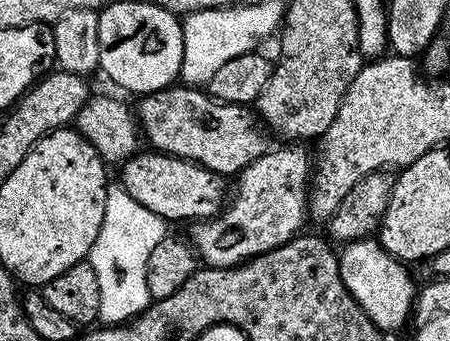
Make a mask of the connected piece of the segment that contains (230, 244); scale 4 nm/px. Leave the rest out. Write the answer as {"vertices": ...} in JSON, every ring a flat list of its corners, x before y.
{"vertices":[[287,143,284,149,272,148,262,153,249,167,245,167,237,175,239,186,235,189,235,198,226,202,225,208,210,219,199,219,190,226,189,240,198,256,203,257,213,269,232,269,251,257,261,255,265,251,273,251,281,247,300,232,303,220,309,217,309,182,313,177,313,161,307,158,302,144]]}

